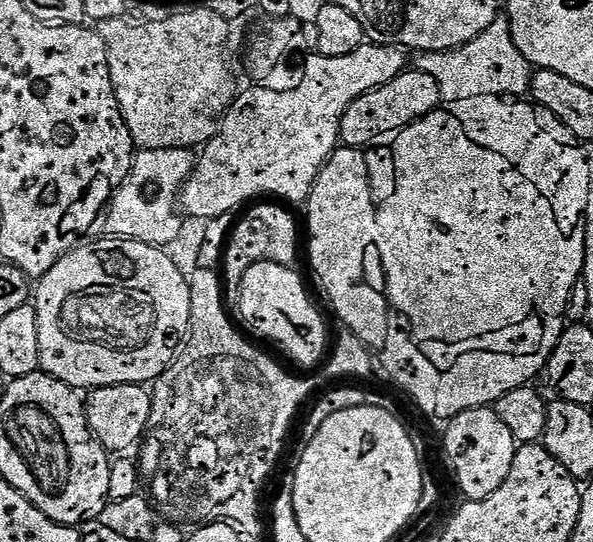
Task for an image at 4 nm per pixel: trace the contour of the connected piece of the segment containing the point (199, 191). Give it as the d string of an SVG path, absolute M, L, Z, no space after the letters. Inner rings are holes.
M376 43L363 44L359 51L351 51L351 55L313 55L305 65L305 74L302 75L301 82L294 89L249 87L251 89L242 97L241 94L234 96L232 105L220 118L216 137L211 138L200 150L193 174L189 176L179 194L184 212L189 212L193 217L205 217L204 219L222 217L225 213L233 213L237 208L240 210L248 206L254 199L268 198L265 197L268 193L273 196L270 198L280 199L285 203L308 202L317 176L328 163L329 156L339 147L341 120L351 107L351 103L355 103L355 99L367 95L372 89L391 83L400 73L406 72L405 57L406 50L399 45Z

